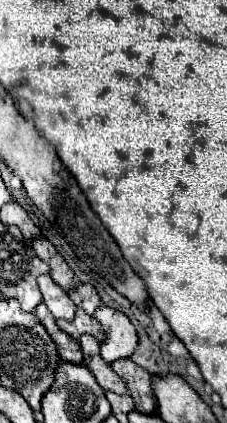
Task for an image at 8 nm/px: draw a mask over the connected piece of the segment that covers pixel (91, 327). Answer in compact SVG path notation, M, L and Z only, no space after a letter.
M76 310L76 316L74 316L74 320L58 320L58 326L60 326L60 330L64 330L66 334L70 334L72 338L80 338L80 336L84 336L84 334L92 334L96 340L104 340L104 332L102 332L102 328L100 328L100 324L94 320L94 316L90 316L90 314L86 314L84 310Z

